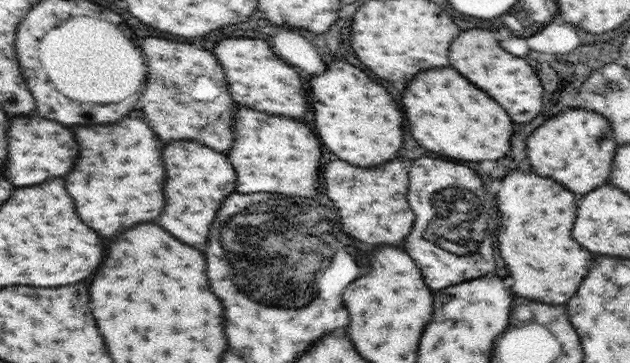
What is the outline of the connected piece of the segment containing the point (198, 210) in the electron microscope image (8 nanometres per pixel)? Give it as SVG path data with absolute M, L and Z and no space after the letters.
M177 140L169 142L163 150L163 162L167 170L165 182L165 210L159 216L159 224L185 244L199 246L207 242L211 222L217 216L223 198L235 190L235 170L225 154L209 150L199 142Z

